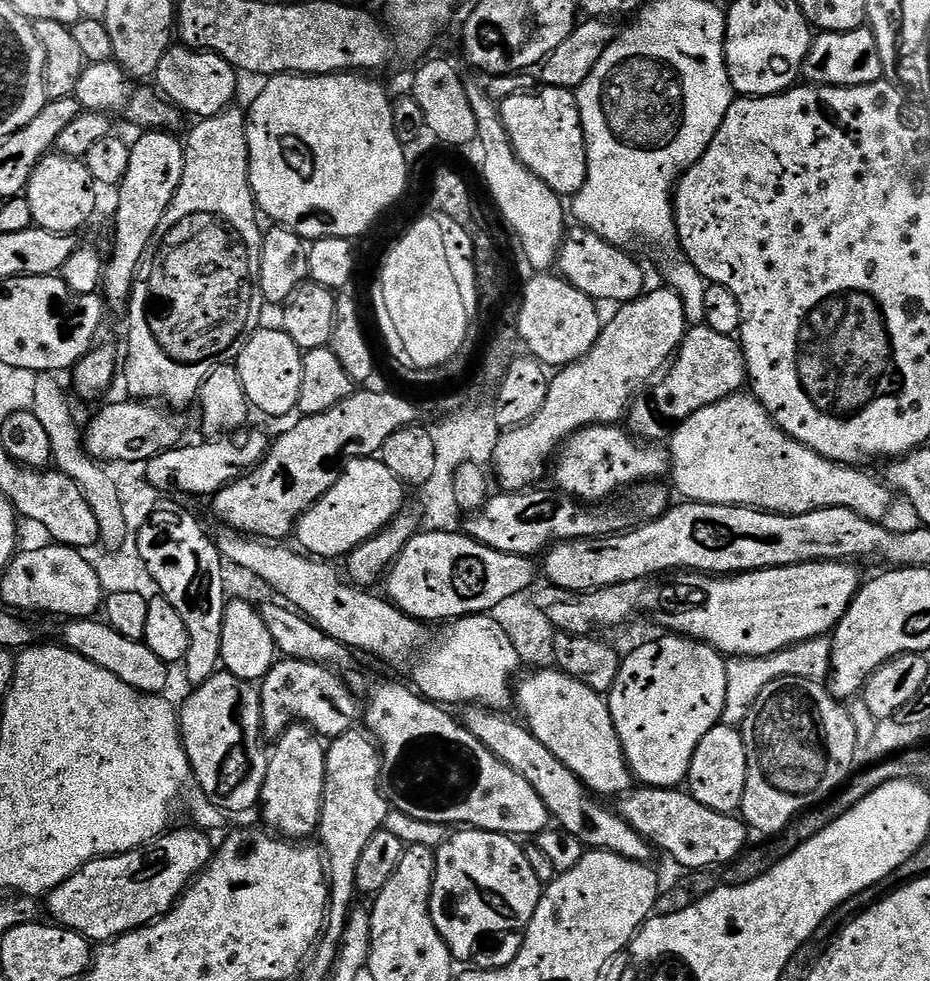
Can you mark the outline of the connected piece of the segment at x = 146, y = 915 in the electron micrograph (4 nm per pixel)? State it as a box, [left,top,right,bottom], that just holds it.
[46,827,214,942]

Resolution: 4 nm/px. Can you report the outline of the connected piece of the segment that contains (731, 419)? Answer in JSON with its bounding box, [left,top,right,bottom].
[670,394,894,522]

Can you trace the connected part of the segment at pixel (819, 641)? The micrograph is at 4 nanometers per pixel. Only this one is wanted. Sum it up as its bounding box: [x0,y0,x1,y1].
[722,638,832,726]

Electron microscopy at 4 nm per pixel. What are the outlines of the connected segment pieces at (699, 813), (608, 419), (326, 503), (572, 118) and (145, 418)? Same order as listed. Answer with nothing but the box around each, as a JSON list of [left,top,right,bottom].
[[618,787,750,870],[490,286,690,492],[294,458,405,558],[499,88,588,198],[83,399,181,462]]

